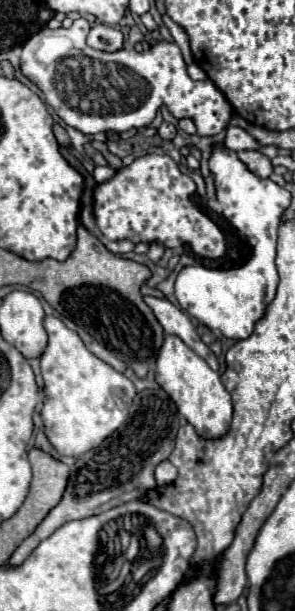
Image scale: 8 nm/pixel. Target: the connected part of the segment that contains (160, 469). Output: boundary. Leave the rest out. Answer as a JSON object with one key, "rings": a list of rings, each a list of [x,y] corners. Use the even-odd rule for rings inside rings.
{"rings":[[[164,460],[164,462],[160,462],[156,466],[156,484],[158,486],[172,484],[176,480],[176,476],[178,476],[178,472],[176,472],[176,468],[168,460]]]}

